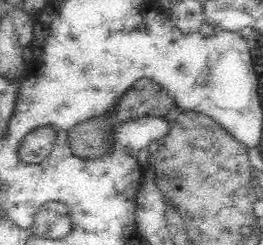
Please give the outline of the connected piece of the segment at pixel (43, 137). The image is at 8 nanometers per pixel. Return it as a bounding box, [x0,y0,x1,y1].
[18,126,56,164]

